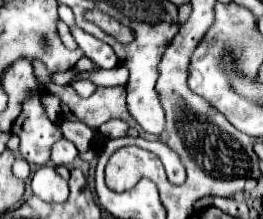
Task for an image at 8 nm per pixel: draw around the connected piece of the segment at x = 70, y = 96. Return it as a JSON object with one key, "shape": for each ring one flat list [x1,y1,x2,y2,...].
{"shape":[[30,60,30,64,34,66,34,76,38,78,38,84,42,86,44,94,54,94,54,96,60,98,60,108,62,108,62,118,64,120,78,120,78,122,84,122,90,128,100,128,104,122,108,122,108,118,124,118,128,124,134,122,128,116,128,110,126,110,126,90,124,88,98,88,90,98,84,100,76,94,76,90,72,86,54,84,52,72,40,60]]}

